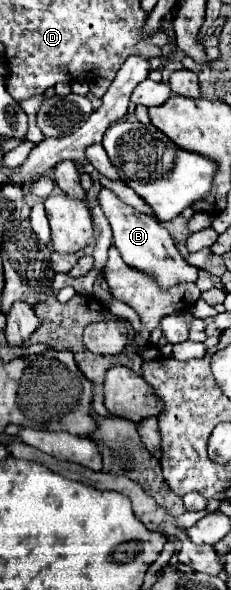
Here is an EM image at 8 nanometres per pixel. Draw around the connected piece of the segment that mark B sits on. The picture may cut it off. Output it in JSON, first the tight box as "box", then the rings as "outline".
{"box":[98,188,198,288],"outline":[[[102,188],[98,200],[100,200],[100,206],[102,206],[108,222],[110,222],[112,236],[114,236],[114,246],[120,250],[124,262],[130,268],[138,268],[140,272],[144,272],[148,276],[154,276],[154,280],[156,280],[156,284],[160,284],[160,288],[172,288],[180,282],[196,282],[198,268],[190,266],[180,256],[178,248],[174,246],[172,236],[168,234],[168,230],[156,218],[130,208],[108,188]]]}

